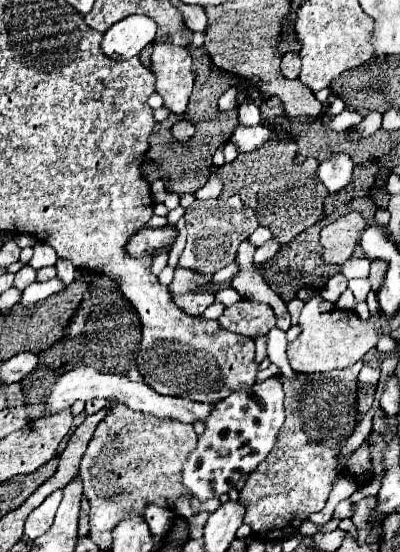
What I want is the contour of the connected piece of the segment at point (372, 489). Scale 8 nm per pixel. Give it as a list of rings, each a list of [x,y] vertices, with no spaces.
[[[382,474],[373,475],[370,482],[365,483],[365,485],[363,485],[363,488],[359,487],[351,495],[350,500],[353,503],[356,503],[363,498],[370,497],[370,496],[377,496],[382,480],[383,480]]]

